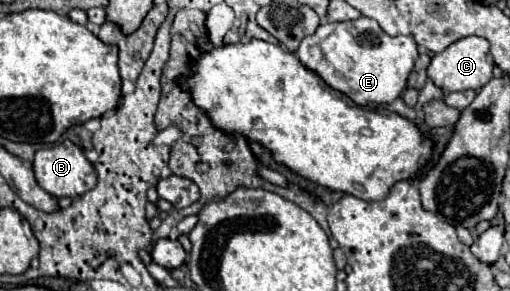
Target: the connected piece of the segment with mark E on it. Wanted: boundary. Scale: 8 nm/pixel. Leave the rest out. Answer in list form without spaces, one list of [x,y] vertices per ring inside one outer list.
[[[358,18],[352,22],[324,22],[318,30],[306,36],[296,56],[300,62],[318,72],[318,76],[338,92],[344,92],[358,106],[380,106],[394,102],[406,88],[418,48],[412,36],[390,36],[376,20]]]

